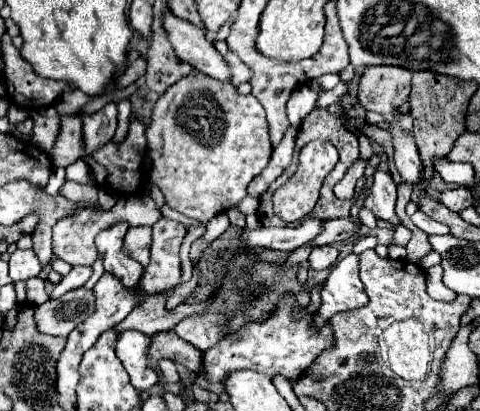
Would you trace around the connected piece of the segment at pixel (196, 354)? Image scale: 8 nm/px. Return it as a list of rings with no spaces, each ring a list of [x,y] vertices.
[[[169,331],[169,333],[157,333],[153,335],[153,347],[149,349],[149,361],[155,367],[155,371],[161,375],[157,361],[161,357],[167,357],[175,363],[181,363],[183,367],[187,367],[193,373],[201,373],[203,371],[203,353],[193,347],[191,343],[183,341],[177,333]]]

